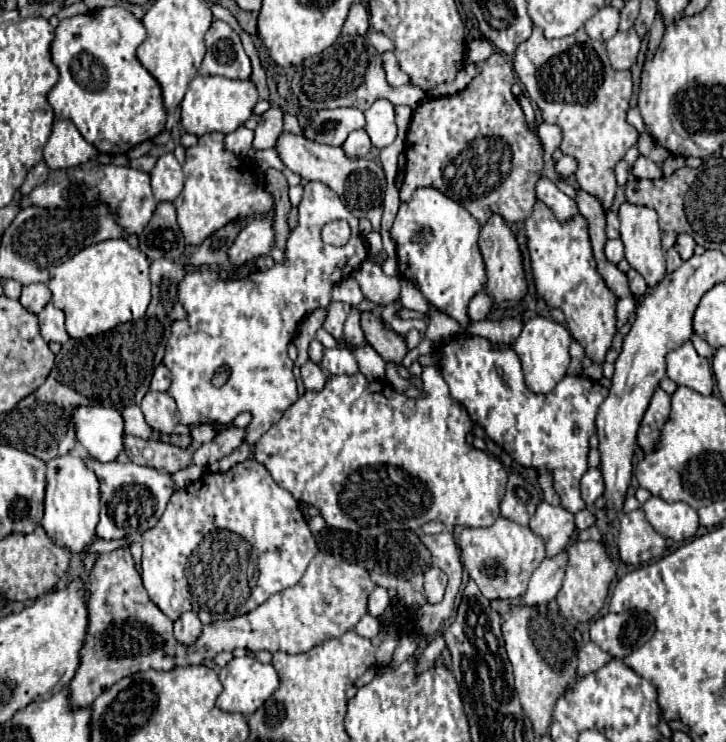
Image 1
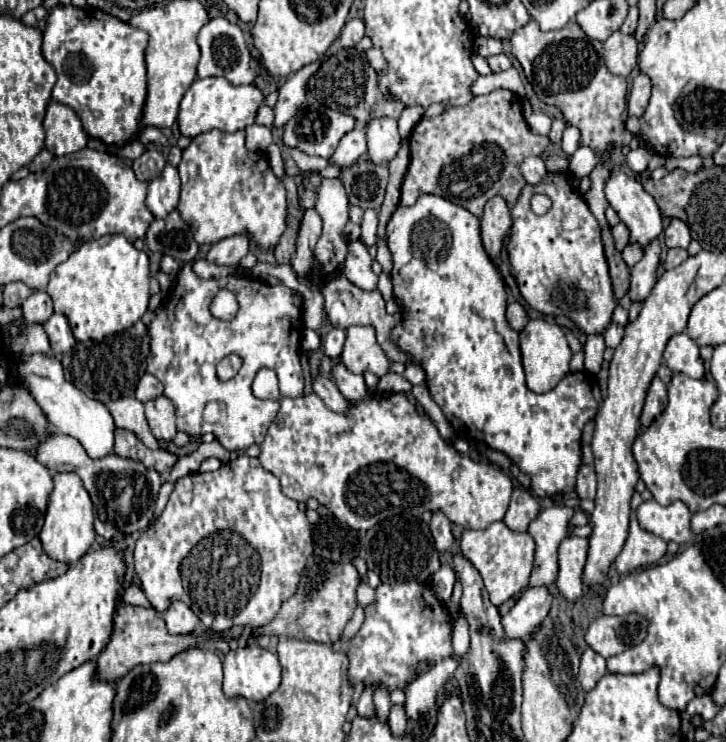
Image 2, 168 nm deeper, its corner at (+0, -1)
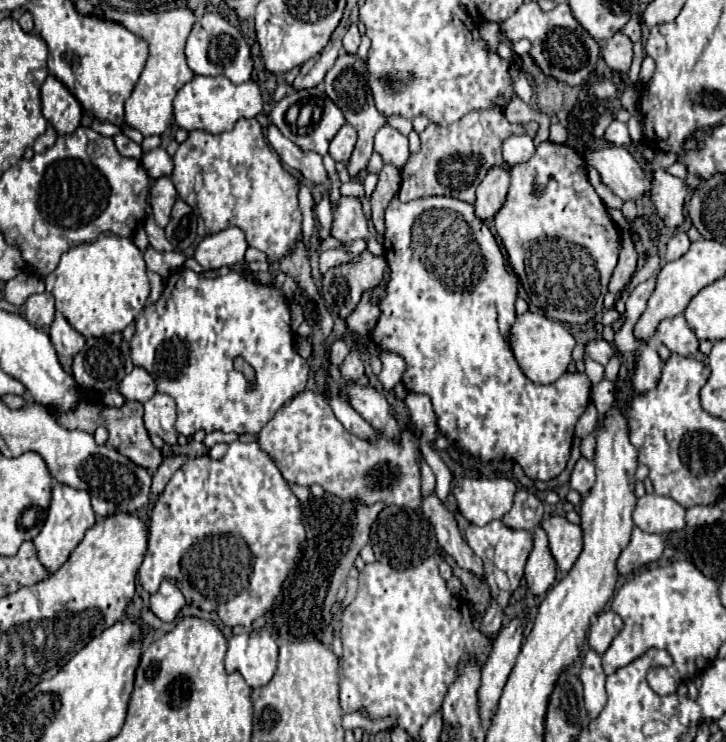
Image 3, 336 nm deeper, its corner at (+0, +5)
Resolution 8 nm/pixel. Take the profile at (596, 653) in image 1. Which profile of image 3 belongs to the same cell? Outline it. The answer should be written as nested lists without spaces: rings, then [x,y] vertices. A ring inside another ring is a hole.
[[[592,648],[582,658],[580,680],[584,686],[584,700],[586,700],[588,716],[596,718],[606,706],[606,690],[604,690],[606,674],[602,670],[602,658]]]

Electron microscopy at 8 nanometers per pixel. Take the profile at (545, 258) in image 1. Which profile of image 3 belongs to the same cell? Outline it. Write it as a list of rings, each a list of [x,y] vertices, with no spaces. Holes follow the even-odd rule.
[[[542,142],[536,146],[534,156],[528,162],[512,166],[510,188],[502,208],[494,216],[494,228],[508,252],[508,260],[518,274],[530,302],[540,308],[548,318],[568,322],[568,324],[586,324],[598,312],[602,312],[602,300],[608,292],[608,280],[618,264],[620,248],[620,228],[608,216],[606,204],[588,182],[586,162],[582,154],[566,144]],[[534,186],[542,186],[542,192],[536,194]],[[552,250],[580,250],[574,256],[552,254]],[[550,252],[550,254],[544,254]]]

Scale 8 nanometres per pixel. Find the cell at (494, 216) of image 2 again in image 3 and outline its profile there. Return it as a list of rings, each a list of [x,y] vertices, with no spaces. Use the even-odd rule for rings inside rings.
[[[494,166],[488,170],[486,178],[476,188],[474,208],[480,220],[490,220],[500,210],[500,204],[504,204],[504,196],[508,192],[508,182],[510,182],[508,168]]]

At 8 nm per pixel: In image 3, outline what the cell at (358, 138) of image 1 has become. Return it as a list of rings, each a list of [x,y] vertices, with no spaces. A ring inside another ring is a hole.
[[[344,124],[338,130],[338,134],[332,138],[328,152],[336,162],[348,162],[354,150],[354,144],[356,144],[356,130],[350,124]]]

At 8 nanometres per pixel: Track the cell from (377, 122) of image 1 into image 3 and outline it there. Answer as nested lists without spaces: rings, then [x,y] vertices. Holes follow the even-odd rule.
[[[382,126],[376,134],[374,140],[374,150],[382,156],[382,160],[398,170],[404,168],[404,164],[410,158],[410,150],[408,150],[408,138],[404,134],[400,134],[398,130],[394,130],[392,126]]]

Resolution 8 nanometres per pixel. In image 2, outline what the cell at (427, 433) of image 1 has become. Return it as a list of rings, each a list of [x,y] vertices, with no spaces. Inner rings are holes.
[[[372,392],[368,398],[350,404],[346,412],[332,412],[316,394],[284,398],[280,404],[278,416],[272,422],[266,440],[260,444],[258,460],[264,470],[280,480],[282,492],[296,502],[316,498],[342,524],[348,524],[354,530],[370,530],[396,514],[422,518],[426,510],[444,512],[450,522],[464,528],[484,530],[506,514],[512,480],[492,464],[482,464],[458,454],[454,446],[440,436],[432,418],[418,410],[418,406],[404,394]]]

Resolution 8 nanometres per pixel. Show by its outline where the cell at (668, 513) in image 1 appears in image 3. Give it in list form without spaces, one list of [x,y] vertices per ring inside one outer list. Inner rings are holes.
[[[644,494],[642,498],[638,498],[634,510],[634,524],[644,532],[670,534],[684,528],[684,514],[686,510],[676,504],[676,500],[658,494]]]

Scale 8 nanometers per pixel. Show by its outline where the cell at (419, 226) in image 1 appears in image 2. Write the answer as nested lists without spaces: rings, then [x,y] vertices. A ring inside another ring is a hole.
[[[422,194],[414,206],[398,206],[396,212],[392,214],[390,222],[388,222],[388,248],[392,252],[392,260],[394,260],[394,268],[392,268],[392,282],[394,282],[394,298],[402,304],[404,308],[404,322],[392,330],[392,338],[394,342],[402,348],[402,350],[408,350],[408,354],[412,354],[414,362],[420,364],[426,372],[426,384],[428,384],[428,390],[434,398],[434,402],[442,408],[444,416],[448,418],[448,422],[452,424],[452,428],[456,430],[456,436],[460,438],[478,438],[478,440],[484,440],[490,448],[494,450],[500,450],[504,452],[508,458],[512,458],[518,468],[528,474],[532,478],[532,492],[538,496],[538,498],[550,498],[554,494],[568,494],[574,490],[576,486],[576,476],[578,476],[578,470],[580,470],[580,464],[582,464],[582,450],[580,450],[580,438],[582,438],[582,428],[594,420],[596,412],[598,412],[598,406],[600,406],[600,400],[602,400],[602,394],[600,394],[600,386],[598,386],[598,378],[586,370],[580,370],[580,372],[570,372],[564,376],[564,380],[548,394],[534,394],[532,390],[528,390],[526,382],[524,382],[524,370],[522,370],[522,358],[520,358],[520,344],[518,344],[518,332],[514,332],[508,322],[506,322],[506,288],[504,288],[504,282],[502,282],[502,276],[498,272],[498,268],[492,264],[492,260],[488,258],[486,250],[482,248],[482,240],[480,240],[480,220],[470,214],[466,208],[462,206],[456,206],[436,194]]]

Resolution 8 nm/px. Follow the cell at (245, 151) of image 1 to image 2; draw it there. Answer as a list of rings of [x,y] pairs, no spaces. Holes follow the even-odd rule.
[[[252,124],[246,128],[246,148],[250,152],[264,152],[272,142],[272,130],[266,126]]]

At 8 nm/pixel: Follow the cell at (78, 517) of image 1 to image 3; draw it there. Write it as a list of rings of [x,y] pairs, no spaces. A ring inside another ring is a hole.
[[[54,484],[52,502],[48,508],[48,518],[46,518],[40,534],[34,538],[34,548],[36,548],[38,560],[48,570],[48,574],[54,574],[64,564],[64,560],[68,560],[72,550],[80,544],[84,532],[94,522],[96,522],[96,518],[94,518],[94,510],[92,510],[88,492],[80,492],[80,490],[68,488],[64,484]]]

